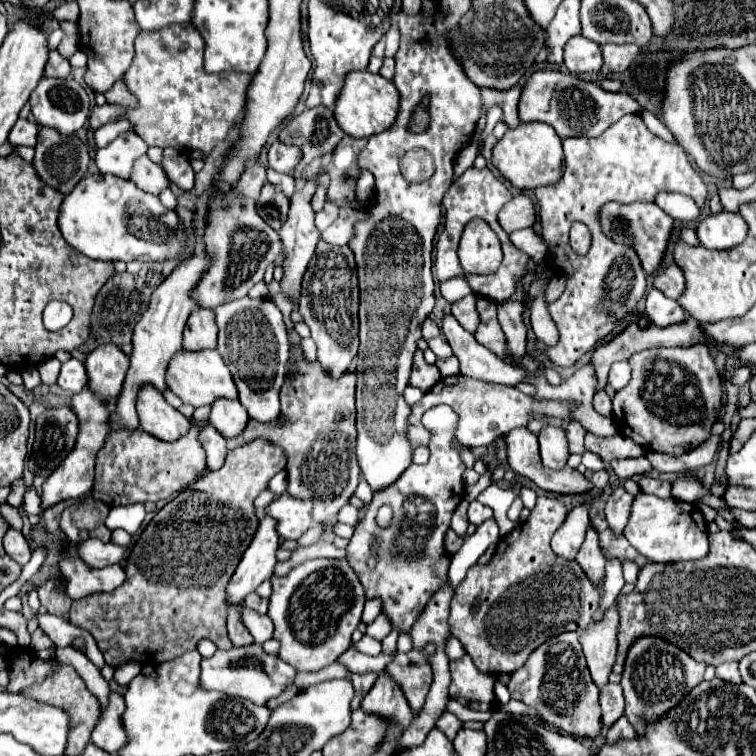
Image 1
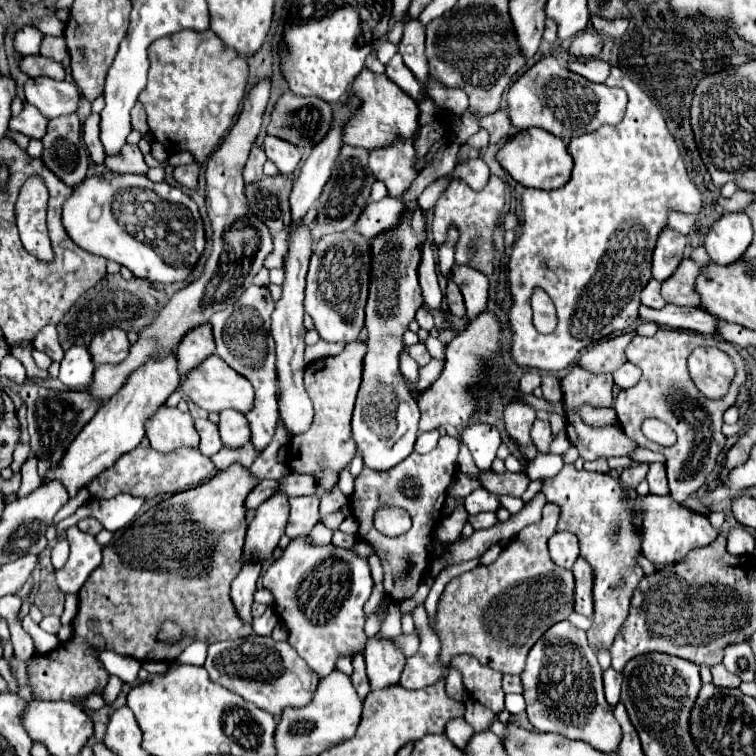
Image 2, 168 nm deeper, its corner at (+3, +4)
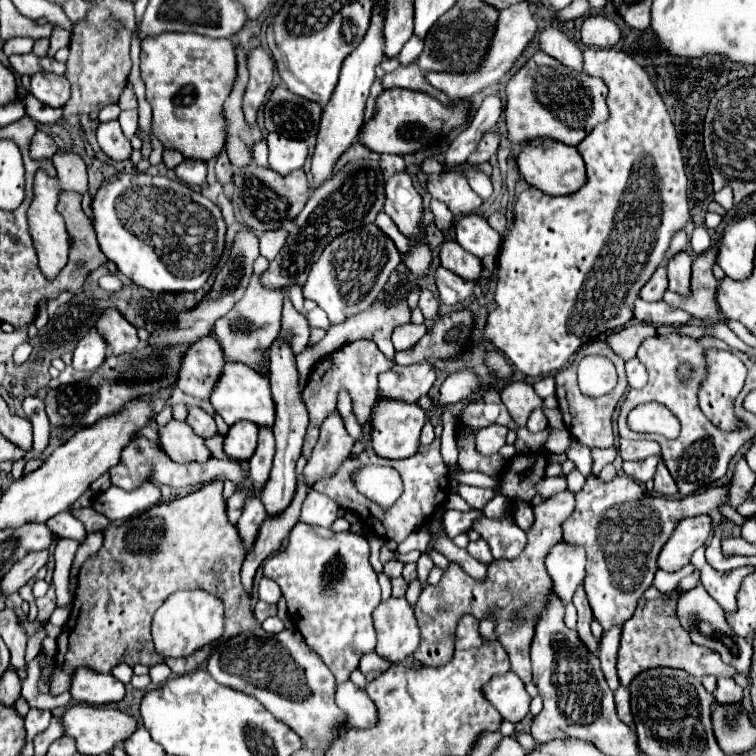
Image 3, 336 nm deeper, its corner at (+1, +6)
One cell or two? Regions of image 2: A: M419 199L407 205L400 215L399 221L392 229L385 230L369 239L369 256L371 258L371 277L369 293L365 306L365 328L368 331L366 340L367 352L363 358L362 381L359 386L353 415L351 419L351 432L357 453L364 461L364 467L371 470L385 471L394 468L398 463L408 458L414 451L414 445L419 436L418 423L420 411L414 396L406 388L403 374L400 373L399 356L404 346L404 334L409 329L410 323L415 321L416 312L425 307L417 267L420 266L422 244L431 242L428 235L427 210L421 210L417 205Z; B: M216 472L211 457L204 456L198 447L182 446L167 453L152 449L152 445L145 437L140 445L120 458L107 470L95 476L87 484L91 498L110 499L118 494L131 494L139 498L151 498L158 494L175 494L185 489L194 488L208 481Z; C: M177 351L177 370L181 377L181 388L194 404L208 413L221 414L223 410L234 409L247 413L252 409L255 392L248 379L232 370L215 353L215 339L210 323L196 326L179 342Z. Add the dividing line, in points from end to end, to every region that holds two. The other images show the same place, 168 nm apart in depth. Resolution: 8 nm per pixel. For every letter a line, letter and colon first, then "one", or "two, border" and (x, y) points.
A: one
B: one
C: two, border (214, 353), (208, 355), (182, 376)

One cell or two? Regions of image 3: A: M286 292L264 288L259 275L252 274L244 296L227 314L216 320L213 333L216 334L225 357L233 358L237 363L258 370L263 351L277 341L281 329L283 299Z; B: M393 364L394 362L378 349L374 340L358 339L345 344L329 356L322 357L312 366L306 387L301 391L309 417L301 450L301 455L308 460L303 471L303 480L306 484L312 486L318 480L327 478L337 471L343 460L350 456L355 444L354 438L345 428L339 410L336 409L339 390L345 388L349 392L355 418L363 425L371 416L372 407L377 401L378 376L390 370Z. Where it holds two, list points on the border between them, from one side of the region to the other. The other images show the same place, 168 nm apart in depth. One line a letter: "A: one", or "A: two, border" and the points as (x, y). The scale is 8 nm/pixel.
A: one
B: two, border (336, 409), (319, 425), (319, 434), (307, 459)

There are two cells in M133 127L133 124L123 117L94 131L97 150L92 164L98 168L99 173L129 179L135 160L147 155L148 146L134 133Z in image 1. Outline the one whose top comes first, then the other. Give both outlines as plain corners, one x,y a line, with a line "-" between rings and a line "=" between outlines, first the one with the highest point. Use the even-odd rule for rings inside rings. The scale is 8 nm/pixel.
126,117
100,126
93,134
94,143
97,149
105,148
107,144
111,144
120,133
133,131
133,127
133,124
129,122
=
134,131
123,132
111,144
96,150
92,164
101,174
129,179
135,160
147,155
147,149
146,142

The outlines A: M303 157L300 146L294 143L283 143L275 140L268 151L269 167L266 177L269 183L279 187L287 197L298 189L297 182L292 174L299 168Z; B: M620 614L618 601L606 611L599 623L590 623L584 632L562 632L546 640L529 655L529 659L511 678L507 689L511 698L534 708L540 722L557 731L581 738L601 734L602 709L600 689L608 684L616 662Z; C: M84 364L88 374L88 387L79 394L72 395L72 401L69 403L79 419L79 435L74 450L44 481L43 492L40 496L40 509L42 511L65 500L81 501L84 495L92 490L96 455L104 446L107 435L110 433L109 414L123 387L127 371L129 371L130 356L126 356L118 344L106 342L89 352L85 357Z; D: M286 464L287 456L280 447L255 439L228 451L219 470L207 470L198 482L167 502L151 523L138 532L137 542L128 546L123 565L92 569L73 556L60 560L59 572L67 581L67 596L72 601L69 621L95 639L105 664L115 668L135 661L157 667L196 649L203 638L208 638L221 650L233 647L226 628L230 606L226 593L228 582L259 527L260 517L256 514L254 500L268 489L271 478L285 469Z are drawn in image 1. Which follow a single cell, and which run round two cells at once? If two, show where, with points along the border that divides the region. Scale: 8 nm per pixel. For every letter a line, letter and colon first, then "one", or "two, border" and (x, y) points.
A: two, border (268, 168), (271, 167), (291, 175)
B: two, border (579, 634), (579, 642), (586, 666), (591, 678), (600, 688)
C: two, border (87, 388), (91, 388), (111, 406)
D: two, border (122, 565), (125, 576), (121, 585), (110, 591), (96, 591), (81, 599), (72, 601)

